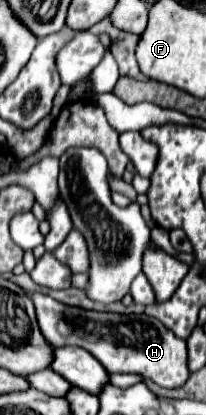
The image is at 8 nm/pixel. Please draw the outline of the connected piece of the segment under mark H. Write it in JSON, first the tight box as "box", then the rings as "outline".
{"box":[30,292,190,388],"outline":[[[40,292],[30,294],[30,300],[36,308],[40,332],[52,346],[80,346],[88,350],[108,372],[140,374],[142,378],[148,378],[162,388],[178,388],[190,376],[186,342],[176,338],[172,330],[168,330],[156,318],[146,314],[118,316],[72,308]]]}

